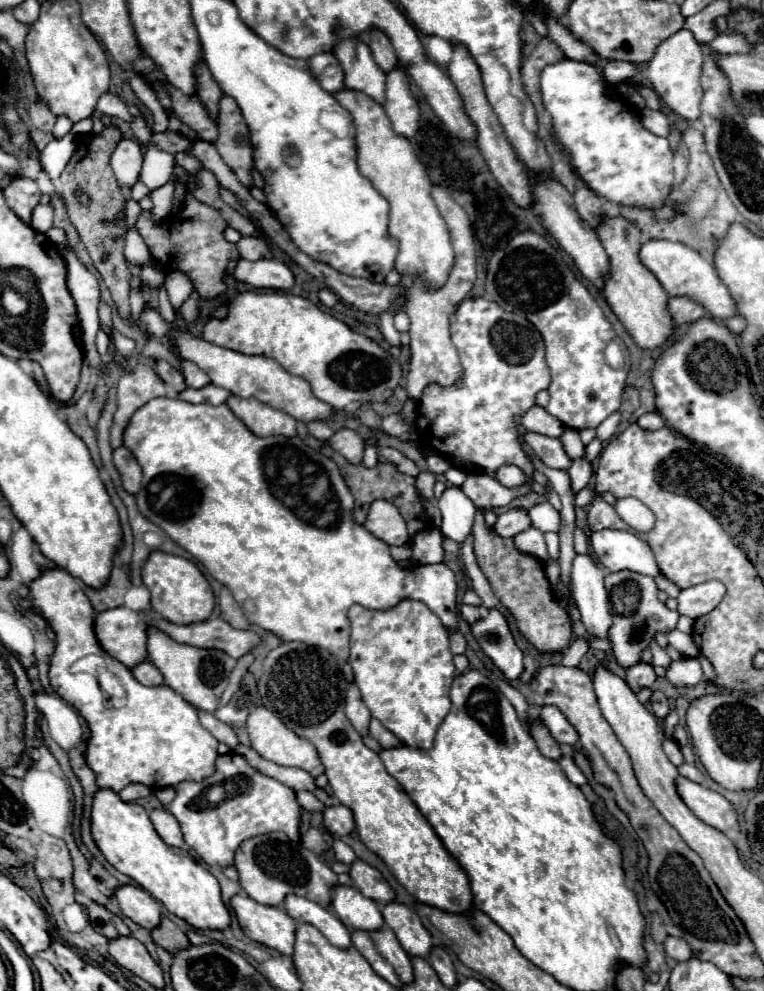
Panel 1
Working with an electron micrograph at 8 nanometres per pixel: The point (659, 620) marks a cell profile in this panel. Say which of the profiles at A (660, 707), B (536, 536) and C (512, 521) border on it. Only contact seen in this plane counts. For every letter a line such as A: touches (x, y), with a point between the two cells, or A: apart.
A: apart
B: apart
C: apart

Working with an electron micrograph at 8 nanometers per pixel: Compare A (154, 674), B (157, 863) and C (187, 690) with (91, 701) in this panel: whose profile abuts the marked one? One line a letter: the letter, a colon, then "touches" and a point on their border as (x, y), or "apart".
A: touches (142, 683)
B: touches (109, 789)
C: touches (181, 697)

